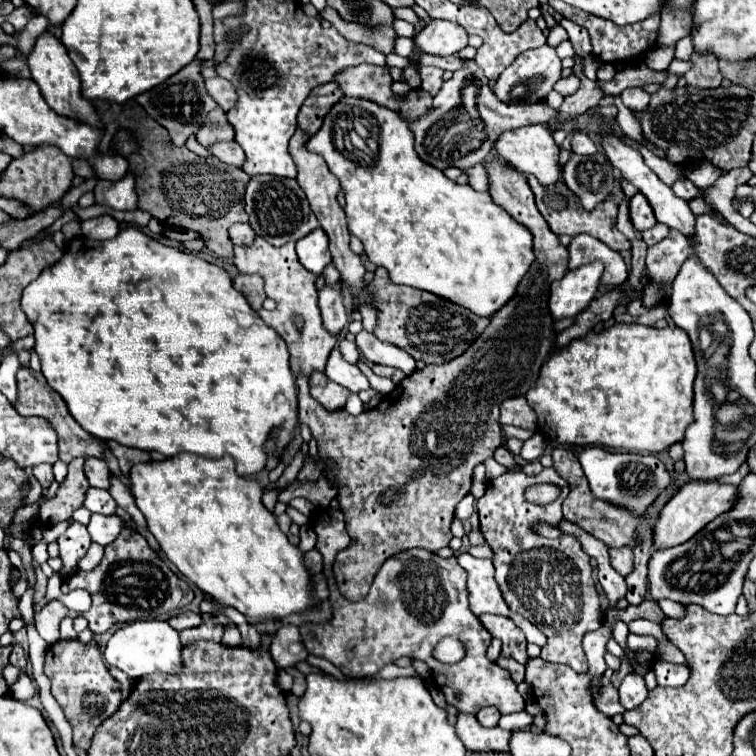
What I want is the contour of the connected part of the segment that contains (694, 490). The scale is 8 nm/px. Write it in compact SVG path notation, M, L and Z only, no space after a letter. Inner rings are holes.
M689 481L661 509L659 521L655 525L653 547L665 549L665 547L675 547L675 545L689 541L709 521L713 521L721 513L727 513L729 509L733 509L735 499L737 499L737 485L727 485L727 483L719 483L719 481Z

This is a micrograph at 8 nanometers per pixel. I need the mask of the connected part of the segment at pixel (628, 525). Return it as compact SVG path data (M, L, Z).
M557 447L553 451L553 467L565 481L569 481L571 493L563 501L563 517L567 521L571 521L571 523L579 525L581 529L585 529L587 533L595 535L607 547L631 547L633 549L637 545L637 535L639 535L637 527L641 525L641 521L645 519L647 513L641 513L639 517L631 517L631 513L627 513L627 509L619 509L619 505L611 505L609 501L599 501L597 497L593 497L593 493L587 485L587 479L583 475L583 469L579 467L579 461L573 451Z

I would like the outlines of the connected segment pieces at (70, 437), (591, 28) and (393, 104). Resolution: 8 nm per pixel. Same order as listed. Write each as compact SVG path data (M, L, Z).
M21 365L19 371L17 371L17 401L13 403L13 407L15 407L23 417L33 417L33 415L35 415L35 417L45 417L45 419L53 425L53 429L55 429L57 435L59 435L59 459L61 459L61 461L69 463L69 461L75 459L75 457L97 457L97 459L103 459L105 449L107 449L107 443L103 443L103 441L91 437L87 431L83 431L83 429L79 427L79 423L69 415L67 405L63 403L61 395L55 393L55 391L47 385L45 377L43 377L41 373L35 373L31 367L23 367L23 365Z
M549 1L551 9L557 11L559 15L563 15L565 19L571 19L575 23L579 23L581 27L585 27L589 31L589 37L591 37L591 45L593 45L593 57L597 57L601 63L613 63L613 61L619 61L623 59L625 61L631 61L639 55L645 55L649 53L649 49L655 45L655 33L659 31L659 15L657 17L647 17L645 21L639 21L635 25L625 25L625 27L617 27L617 25L611 25L611 21L607 19L601 19L601 17L595 17L595 15L589 15L589 13L583 13L563 1Z
M357 65L357 67L351 67L345 73L337 75L337 83L341 85L341 89L347 97L369 99L381 107L387 107L387 109L399 113L400 98L393 95L393 91L391 91L393 79L391 79L387 67Z

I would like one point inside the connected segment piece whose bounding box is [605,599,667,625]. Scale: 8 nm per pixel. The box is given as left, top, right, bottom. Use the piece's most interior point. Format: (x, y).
(648, 609)

